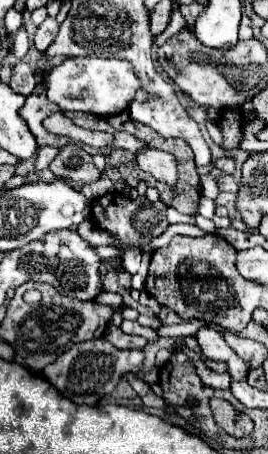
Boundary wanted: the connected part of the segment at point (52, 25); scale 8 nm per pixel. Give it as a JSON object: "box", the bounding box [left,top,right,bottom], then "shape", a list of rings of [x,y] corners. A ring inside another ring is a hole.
{"box":[33,16,59,52],"shape":[[[51,16],[45,18],[45,22],[37,28],[37,32],[35,32],[35,36],[33,36],[35,48],[37,48],[39,52],[45,52],[45,50],[49,48],[49,44],[55,40],[57,32],[59,32],[59,22],[57,22],[55,18],[51,18]]]}

